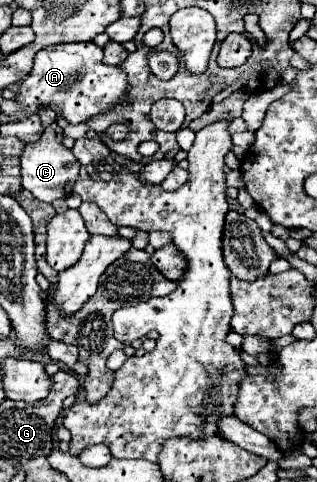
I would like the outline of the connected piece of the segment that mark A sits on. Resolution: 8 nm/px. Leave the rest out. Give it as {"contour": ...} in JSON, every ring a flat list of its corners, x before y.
{"contour":[[72,42,44,48,36,54,34,66,28,78,20,84,16,100,24,104,26,112,32,114,40,106,50,106,58,116,70,124,86,122,88,118,108,110,112,104,122,100,126,90,126,74,116,66,102,64,102,50,94,42]]}

